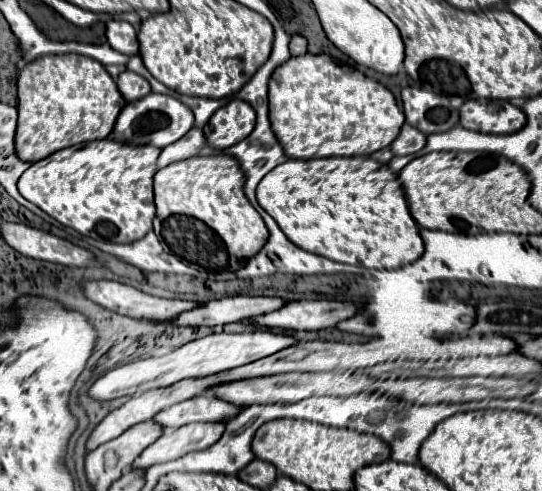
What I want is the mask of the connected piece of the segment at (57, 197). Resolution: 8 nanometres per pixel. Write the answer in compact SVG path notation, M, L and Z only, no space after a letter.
M102 139L60 149L32 163L18 179L18 191L58 223L74 231L112 243L132 243L152 229L156 215L152 177L160 149L150 145L122 145Z

